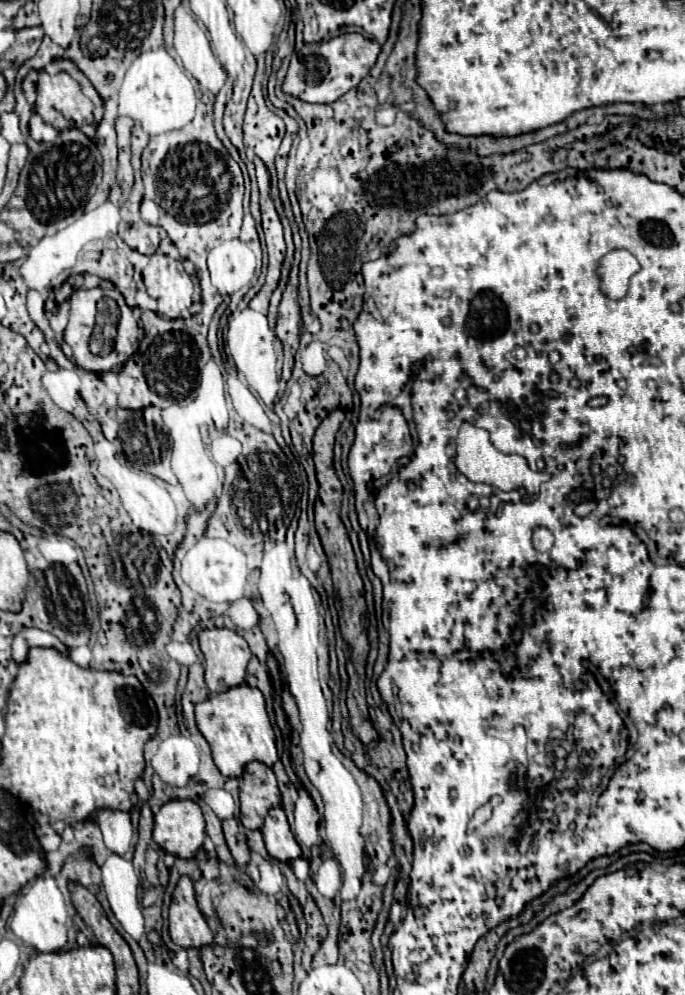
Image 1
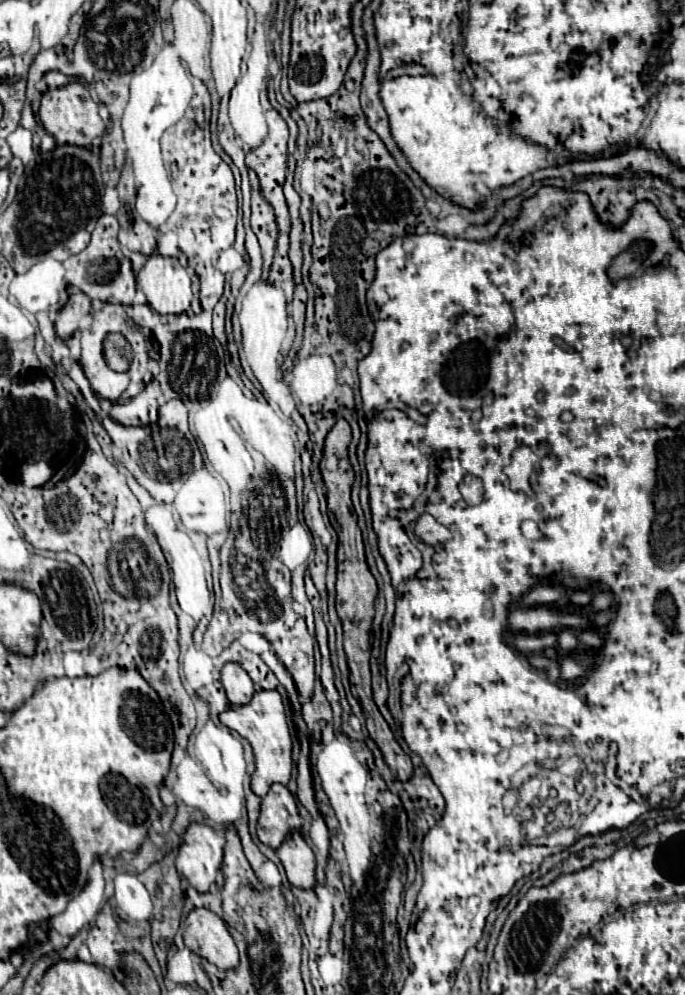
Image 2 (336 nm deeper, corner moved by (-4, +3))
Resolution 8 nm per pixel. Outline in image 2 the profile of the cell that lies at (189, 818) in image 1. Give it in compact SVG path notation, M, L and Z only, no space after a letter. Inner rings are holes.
M189 825L179 855L175 859L179 875L183 875L199 893L207 893L223 861L225 835L209 825Z

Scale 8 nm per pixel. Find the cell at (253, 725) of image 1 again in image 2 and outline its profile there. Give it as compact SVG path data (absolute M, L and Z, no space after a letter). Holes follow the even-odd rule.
M257 691L249 705L241 707L229 707L219 715L221 723L229 729L235 729L239 735L243 735L255 753L255 773L251 777L251 789L259 797L265 797L269 793L269 787L273 783L287 785L291 779L293 759L291 759L291 735L287 729L285 709L281 695L275 691Z

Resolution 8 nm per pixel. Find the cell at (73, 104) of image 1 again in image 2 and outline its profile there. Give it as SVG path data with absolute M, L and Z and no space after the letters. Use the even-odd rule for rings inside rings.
M69 83L65 87L43 93L41 107L39 107L39 119L41 119L41 125L47 129L47 133L59 141L59 145L89 147L93 139L105 133L105 123L99 117L97 103L93 101L89 91L81 83Z

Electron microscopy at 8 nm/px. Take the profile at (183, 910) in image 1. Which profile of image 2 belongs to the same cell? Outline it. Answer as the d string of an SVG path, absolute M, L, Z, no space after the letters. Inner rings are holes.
M193 909L185 921L185 945L219 969L235 969L239 955L227 925L209 909Z

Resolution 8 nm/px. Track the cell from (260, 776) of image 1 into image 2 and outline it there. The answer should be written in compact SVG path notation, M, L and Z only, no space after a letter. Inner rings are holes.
M271 785L267 797L261 801L261 815L257 825L257 835L261 843L269 845L271 849L279 849L289 833L295 829L289 825L289 817L297 815L297 801L289 793L285 785Z

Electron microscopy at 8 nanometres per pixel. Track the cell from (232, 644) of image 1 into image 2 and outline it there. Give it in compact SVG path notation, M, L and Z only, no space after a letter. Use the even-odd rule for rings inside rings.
M227 663L221 671L221 681L223 687L227 691L227 697L233 705L247 705L251 701L251 697L255 695L255 687L251 677L247 675L245 669L241 669L241 665L237 663Z

